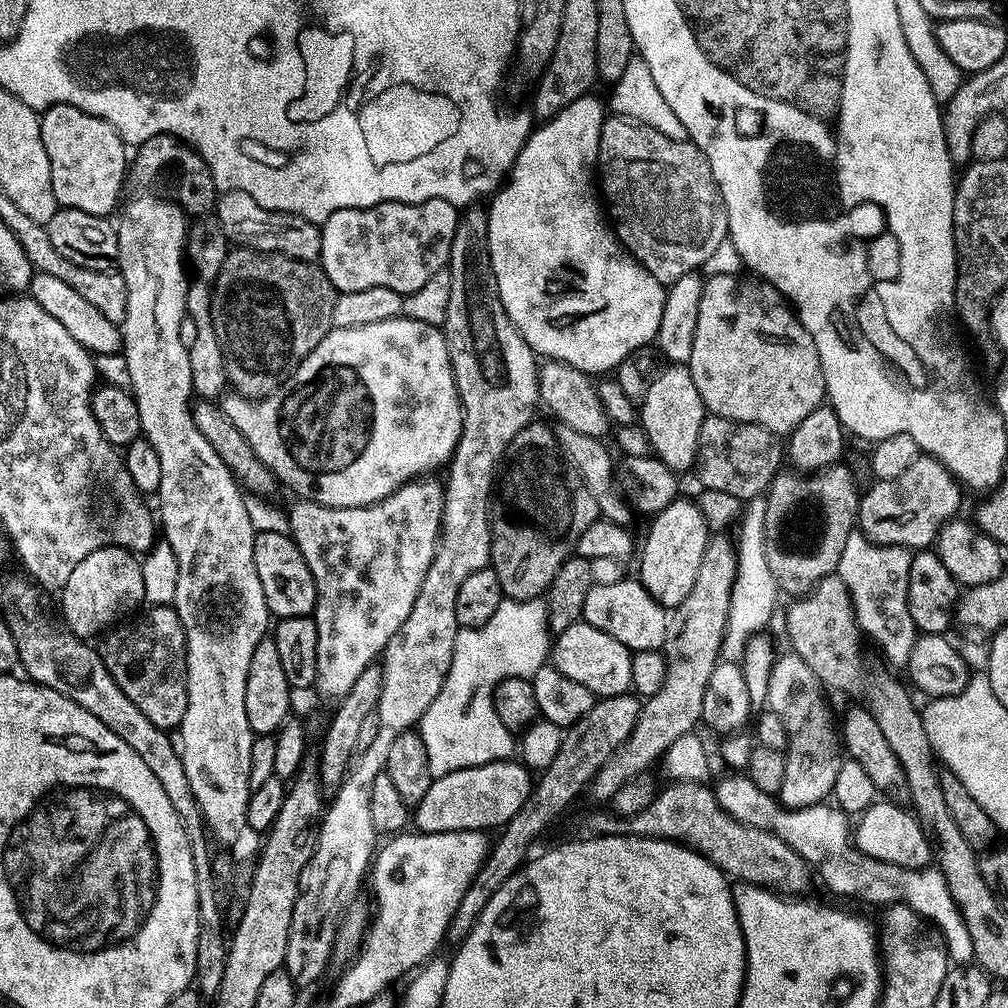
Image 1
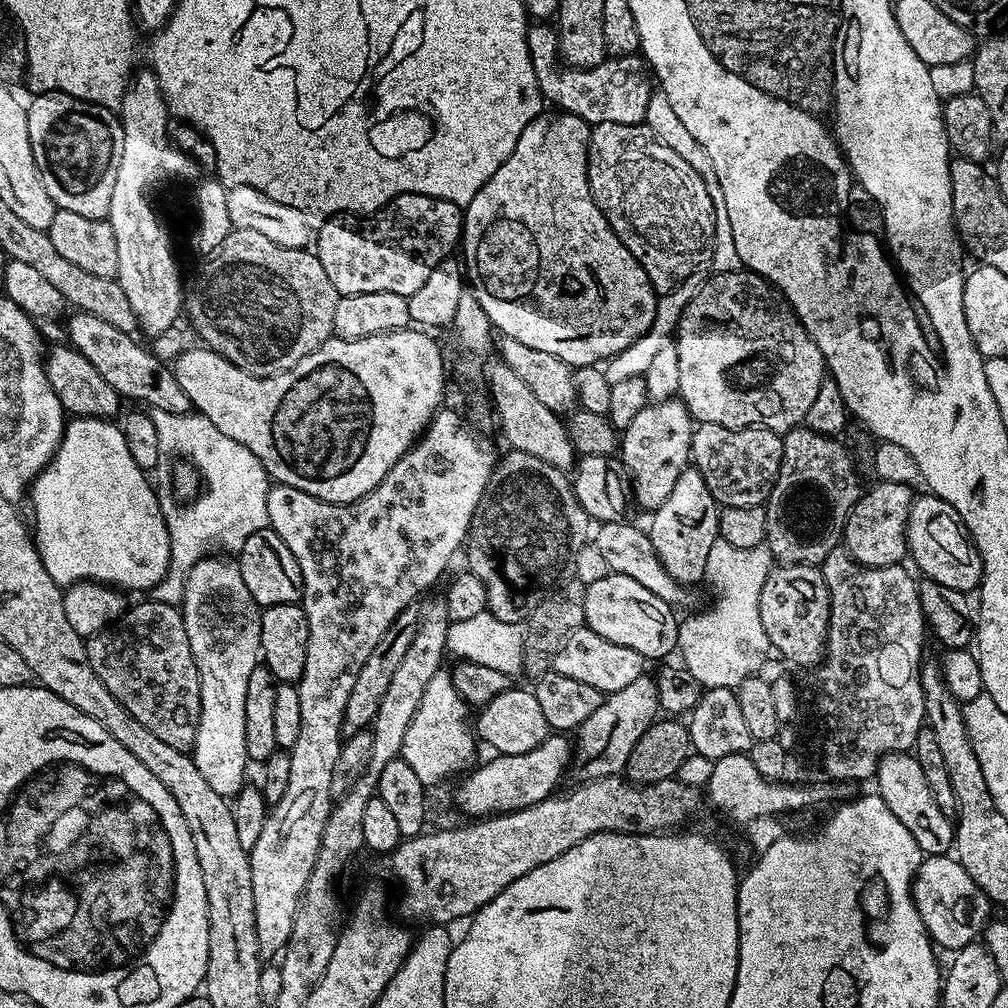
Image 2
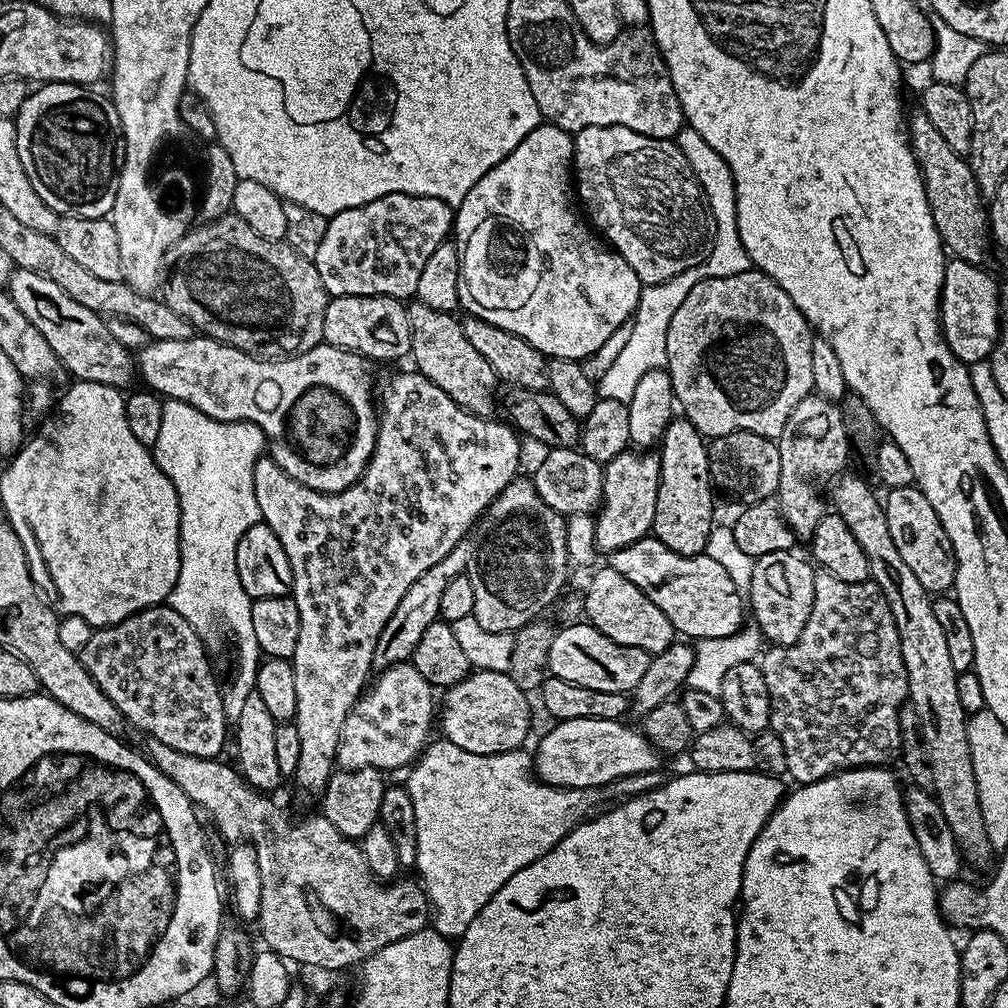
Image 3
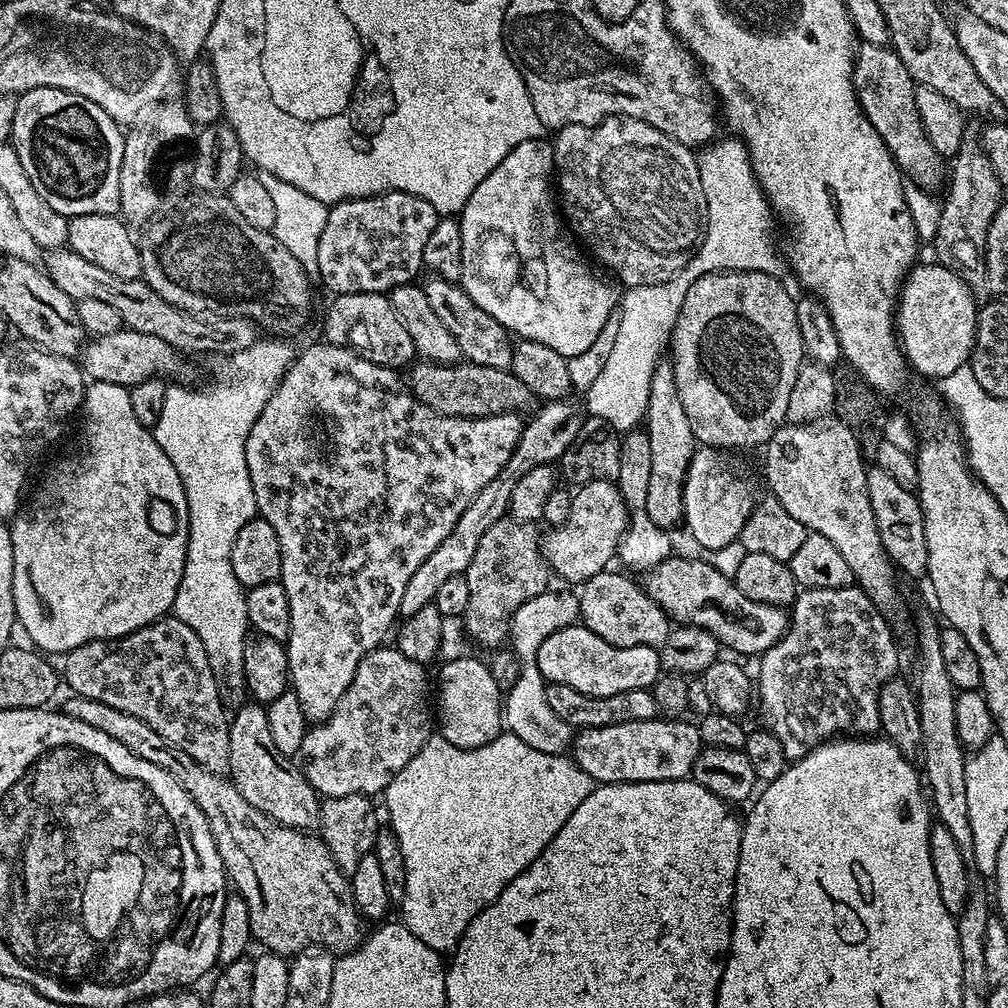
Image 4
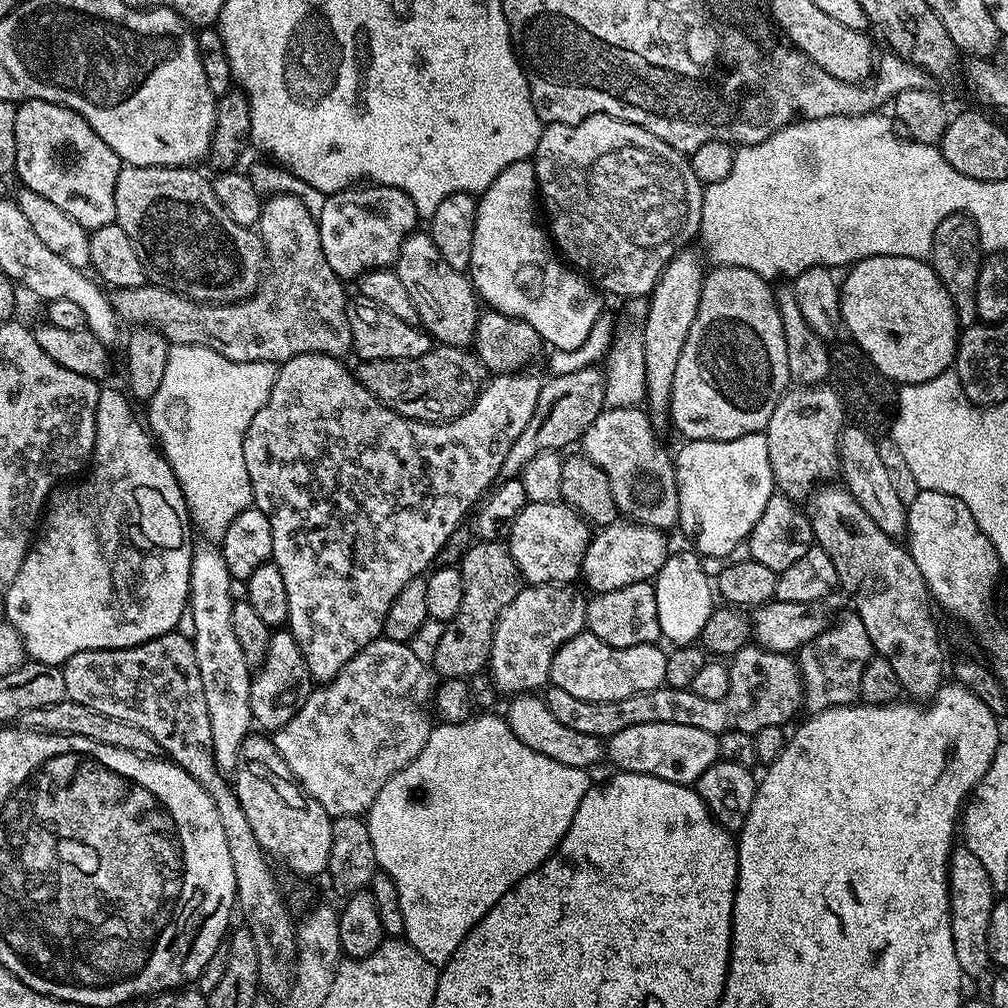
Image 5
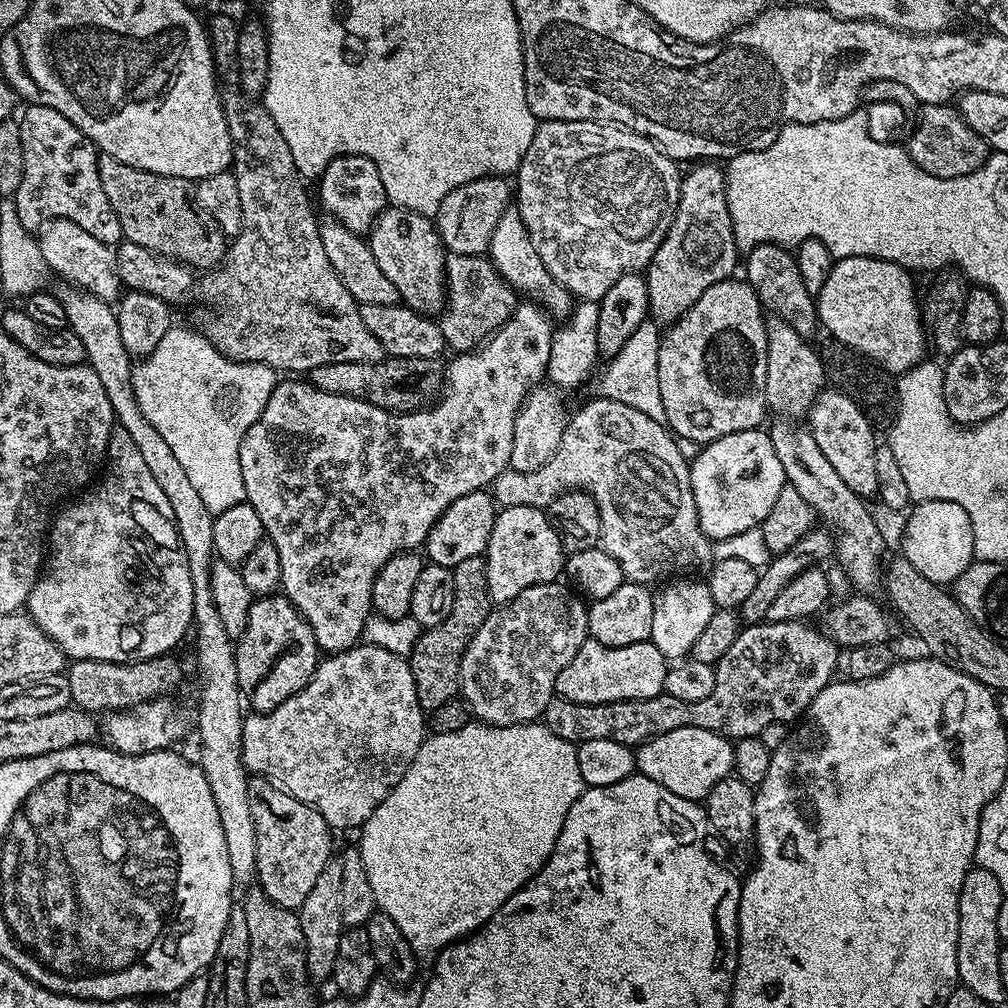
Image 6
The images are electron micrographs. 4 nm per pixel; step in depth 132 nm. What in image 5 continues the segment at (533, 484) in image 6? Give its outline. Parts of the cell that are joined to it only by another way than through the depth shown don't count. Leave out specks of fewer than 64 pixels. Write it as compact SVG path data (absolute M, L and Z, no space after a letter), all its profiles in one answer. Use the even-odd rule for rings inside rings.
M605 407L585 430L582 452L610 478L610 490L621 517L646 527L675 529L680 522L680 495L674 456L660 445L656 436L659 435L652 427L651 415L643 407Z

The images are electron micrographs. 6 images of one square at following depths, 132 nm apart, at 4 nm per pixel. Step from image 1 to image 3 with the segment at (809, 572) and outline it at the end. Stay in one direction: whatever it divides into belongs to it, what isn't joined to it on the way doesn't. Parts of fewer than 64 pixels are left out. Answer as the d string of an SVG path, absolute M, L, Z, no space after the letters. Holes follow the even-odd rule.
M809 394L802 398L802 402L794 406L794 414L786 418L786 426L778 438L778 443L782 458L778 493L782 516L786 518L797 541L808 542L826 514L824 500L820 497L820 488L816 483L819 480L831 481L837 474L843 473L844 463L847 462L848 456L850 457L848 435L846 426L842 426L839 403L827 400L819 394Z

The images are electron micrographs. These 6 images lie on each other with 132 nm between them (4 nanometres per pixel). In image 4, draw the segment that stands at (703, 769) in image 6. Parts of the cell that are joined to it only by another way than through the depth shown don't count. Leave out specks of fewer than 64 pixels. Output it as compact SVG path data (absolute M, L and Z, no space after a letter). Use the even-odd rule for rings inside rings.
M657 718L646 722L622 722L618 726L579 729L572 741L570 755L597 785L637 784L685 779L691 773L701 747L700 730L695 723L687 724L684 718Z

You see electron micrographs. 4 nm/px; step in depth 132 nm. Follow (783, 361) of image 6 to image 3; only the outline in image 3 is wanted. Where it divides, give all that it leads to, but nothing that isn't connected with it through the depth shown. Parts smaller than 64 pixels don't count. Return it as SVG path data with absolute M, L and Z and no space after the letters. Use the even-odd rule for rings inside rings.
M841 475L831 485L832 500L836 503L835 515L843 518L846 526L850 526L854 538L858 538L858 546L862 546L868 559L868 575L871 583L880 587L890 606L890 614L894 614L894 626L898 626L898 642L902 646L902 662L906 666L908 675L908 700L914 706L922 726L922 738L928 751L930 770L934 770L936 801L942 806L942 814L946 814L946 822L950 822L950 830L954 830L954 838L958 842L963 859L967 863L969 860L972 864L984 864L994 855L994 849L992 843L988 841L986 826L982 822L982 810L978 802L978 782L974 778L974 762L970 758L968 716L962 702L958 702L958 674L954 670L946 647L942 625L932 609L933 597L922 586L922 582L918 582L910 566L906 566L902 554L898 554L898 546L894 546L894 538L890 538L890 526L886 522L883 503L879 499L876 501L875 494L868 489L868 484L862 477L848 475Z

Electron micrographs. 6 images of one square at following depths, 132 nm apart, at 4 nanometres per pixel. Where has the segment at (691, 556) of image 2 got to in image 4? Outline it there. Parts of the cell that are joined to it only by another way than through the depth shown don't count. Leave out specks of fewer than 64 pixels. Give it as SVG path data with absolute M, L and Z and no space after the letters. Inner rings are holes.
M661 359L654 370L654 378L650 378L650 398L646 406L646 414L642 421L643 431L647 433L651 451L651 473L649 490L646 493L646 511L651 522L667 530L674 529L684 518L684 475L690 466L690 458L696 453L698 441L690 430L690 418L686 418L686 410L682 406L682 398L678 398L678 382L674 382L674 370L671 359Z

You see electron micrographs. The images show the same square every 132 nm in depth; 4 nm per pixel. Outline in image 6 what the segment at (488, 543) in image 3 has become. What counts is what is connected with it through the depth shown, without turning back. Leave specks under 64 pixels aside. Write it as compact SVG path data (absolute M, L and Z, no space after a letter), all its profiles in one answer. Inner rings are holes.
M483 555L463 559L456 568L452 569L452 573L454 574L454 607L450 609L446 622L442 622L436 628L423 629L410 655L414 686L418 690L418 702L426 710L433 710L442 706L443 703L457 699L460 690L460 663L466 653L467 644L474 638L474 634L478 633L479 627L486 621L489 612L494 608L491 598L488 597Z

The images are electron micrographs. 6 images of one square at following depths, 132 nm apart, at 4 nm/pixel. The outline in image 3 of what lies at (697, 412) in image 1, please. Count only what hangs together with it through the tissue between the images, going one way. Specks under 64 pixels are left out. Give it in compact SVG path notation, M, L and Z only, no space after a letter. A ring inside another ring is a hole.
M625 450L603 465L603 473L603 503L594 516L596 547L601 553L611 554L652 532L654 510L658 506L660 458L648 450Z

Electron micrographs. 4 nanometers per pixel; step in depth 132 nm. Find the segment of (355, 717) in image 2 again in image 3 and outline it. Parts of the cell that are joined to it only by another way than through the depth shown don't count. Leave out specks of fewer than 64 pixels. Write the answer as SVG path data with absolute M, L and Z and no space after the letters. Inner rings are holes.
M461 542L454 546L454 550L450 550L450 554L446 554L446 558L442 558L442 562L430 566L430 570L426 570L426 574L422 574L422 578L418 578L418 582L414 582L414 586L410 586L410 590L406 590L402 602L398 602L394 614L390 614L390 622L386 622L382 634L378 634L378 646L374 646L372 655L373 669L383 670L395 664L403 664L414 654L414 646L418 646L418 638L422 638L426 626L430 626L435 620L440 619L439 602L442 599L442 589L453 578L467 573L468 559L471 556L471 543Z

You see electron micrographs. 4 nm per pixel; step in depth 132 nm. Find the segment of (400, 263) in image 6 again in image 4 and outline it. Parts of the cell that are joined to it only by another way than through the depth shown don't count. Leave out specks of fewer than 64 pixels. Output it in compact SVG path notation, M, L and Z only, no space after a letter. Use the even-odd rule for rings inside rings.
M428 278L428 281L423 281L422 287L427 301L434 309L434 314L438 314L438 318L445 324L446 330L450 330L450 334L454 334L454 342L458 342L461 357L465 361L478 366L511 369L514 344L510 339L508 329L502 326L502 322L490 318L490 314L486 314L486 310L479 308L459 283Z

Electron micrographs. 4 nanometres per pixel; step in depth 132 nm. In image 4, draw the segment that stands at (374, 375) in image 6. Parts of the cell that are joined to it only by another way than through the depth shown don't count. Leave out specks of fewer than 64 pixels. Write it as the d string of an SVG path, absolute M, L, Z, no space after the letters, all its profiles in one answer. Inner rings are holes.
M416 362L411 365L410 371L412 373L406 376L406 383L412 395L426 406L430 406L430 410L443 416L461 416L467 420L477 420L503 412L528 414L538 404L538 397L507 368L478 366L471 362Z

